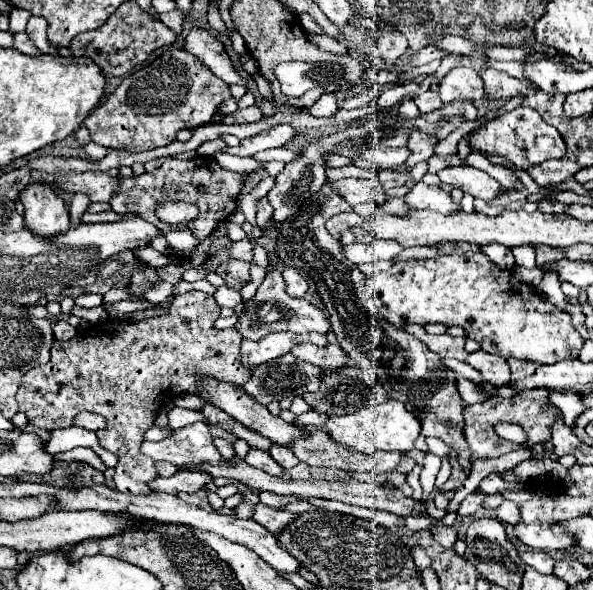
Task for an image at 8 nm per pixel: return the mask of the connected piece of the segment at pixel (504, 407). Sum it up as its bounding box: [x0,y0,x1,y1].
[463,389,561,461]

